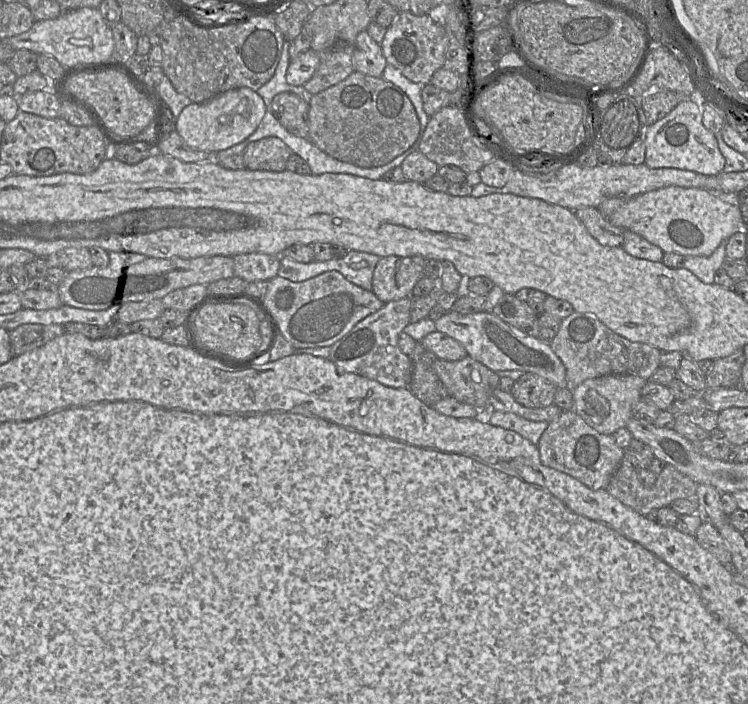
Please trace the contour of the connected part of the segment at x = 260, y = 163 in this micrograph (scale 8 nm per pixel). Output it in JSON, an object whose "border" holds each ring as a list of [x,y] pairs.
{"border":[[[265,137],[249,143],[242,157],[249,170],[282,172],[292,150],[277,137]]]}

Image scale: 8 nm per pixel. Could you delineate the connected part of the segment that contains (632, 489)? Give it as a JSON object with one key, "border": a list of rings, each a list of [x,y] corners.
{"border":[[[624,457],[605,489],[621,503],[646,517],[651,511],[670,506],[675,500],[697,498],[697,487],[698,484],[694,480],[671,464],[665,465],[654,485],[645,486],[638,479],[638,470]]]}

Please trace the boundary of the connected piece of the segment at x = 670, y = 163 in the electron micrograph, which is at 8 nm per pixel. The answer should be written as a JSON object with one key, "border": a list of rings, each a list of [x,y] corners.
{"border":[[[690,100],[680,101],[665,117],[645,127],[645,161],[649,168],[676,168],[707,176],[723,171],[725,158],[715,135],[702,122],[702,109]]]}

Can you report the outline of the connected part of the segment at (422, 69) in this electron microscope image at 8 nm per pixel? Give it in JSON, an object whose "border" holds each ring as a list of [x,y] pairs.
{"border":[[[398,12],[395,21],[387,28],[381,44],[387,64],[399,70],[410,81],[425,85],[430,83],[435,71],[443,67],[449,37],[442,21],[435,14],[414,15]]]}

